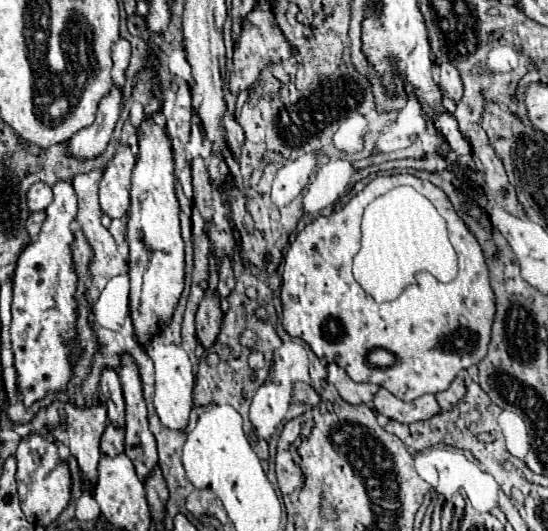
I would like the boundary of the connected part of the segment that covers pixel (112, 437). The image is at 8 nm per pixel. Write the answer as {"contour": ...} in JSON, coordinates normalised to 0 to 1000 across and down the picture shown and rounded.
{"contour":[[[197,798],[193,810],[190,810],[190,817],[186,817],[186,832],[182,832],[186,855],[193,855],[193,859],[223,855],[226,851],[223,836],[226,836],[226,806]]]}

